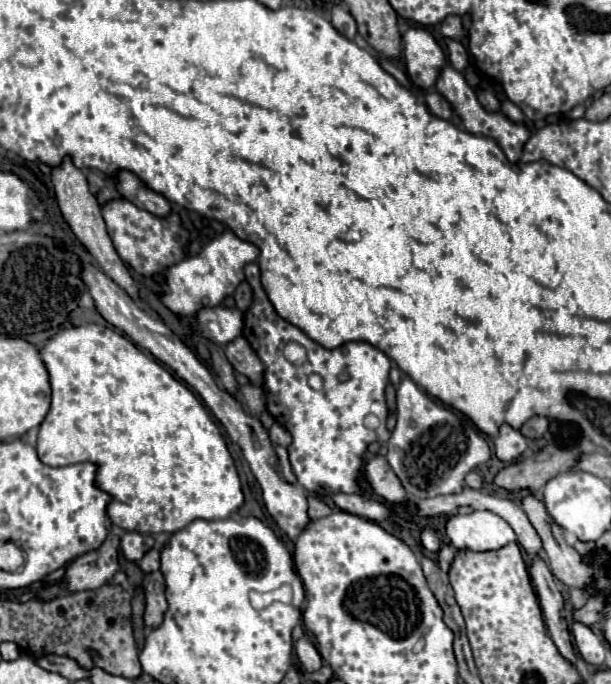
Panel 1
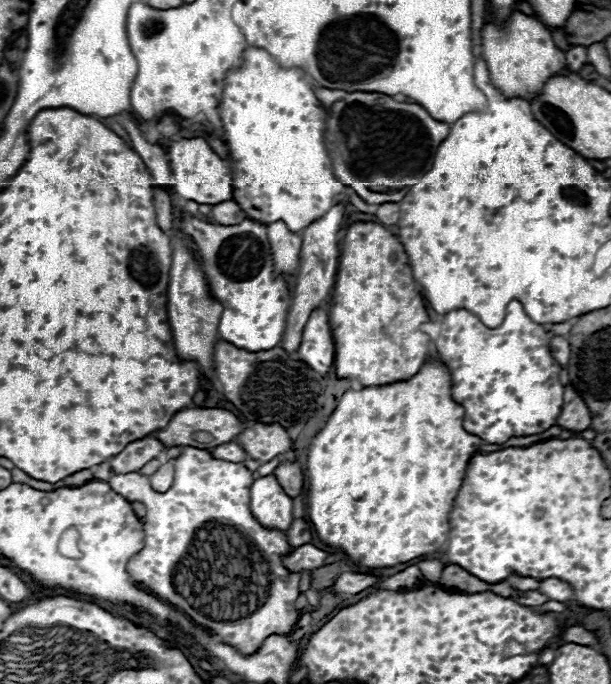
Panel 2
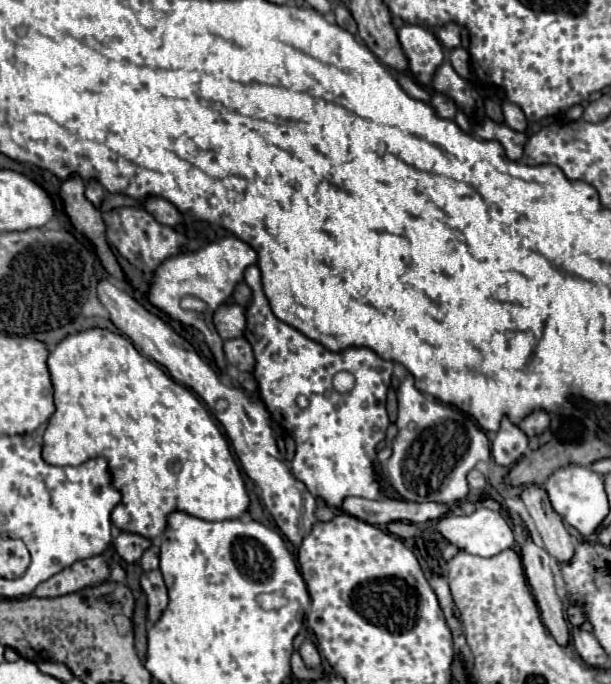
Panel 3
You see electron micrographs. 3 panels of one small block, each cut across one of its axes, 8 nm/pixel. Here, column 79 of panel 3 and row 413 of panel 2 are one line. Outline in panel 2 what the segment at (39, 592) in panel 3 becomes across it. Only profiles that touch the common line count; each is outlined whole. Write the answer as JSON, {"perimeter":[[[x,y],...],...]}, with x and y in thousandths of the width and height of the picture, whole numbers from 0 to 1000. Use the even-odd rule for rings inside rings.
{"perimeter":[[[930,561],[926,573],[923,573],[920,605],[910,614],[910,620],[920,623],[923,629],[953,632],[953,629],[966,626],[966,617],[969,617],[969,608],[966,608],[959,588],[949,582],[949,576],[943,576],[943,567],[936,561]]]}

